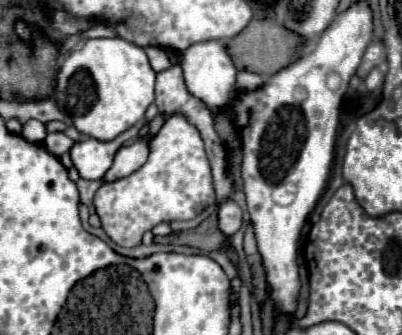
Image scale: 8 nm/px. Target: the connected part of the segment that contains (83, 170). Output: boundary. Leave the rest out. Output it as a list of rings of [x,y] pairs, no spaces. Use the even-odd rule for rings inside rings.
[[[141,124],[129,128],[121,136],[117,136],[113,142],[99,142],[95,138],[87,138],[81,142],[75,142],[73,148],[69,150],[73,166],[77,168],[79,176],[85,180],[99,180],[103,174],[111,168],[113,156],[117,148],[127,140],[127,138],[137,138],[139,136]]]

